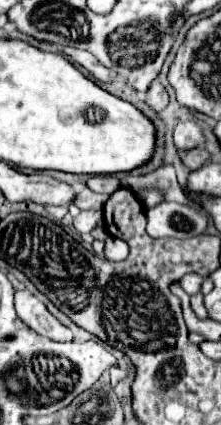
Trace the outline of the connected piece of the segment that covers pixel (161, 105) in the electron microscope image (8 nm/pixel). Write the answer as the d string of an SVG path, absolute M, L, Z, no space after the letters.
M153 81L153 83L151 83L151 87L149 87L149 91L147 91L147 97L145 97L145 103L147 103L153 111L157 111L157 113L167 107L169 95L167 95L167 91L163 89L163 85L161 85L159 81Z

